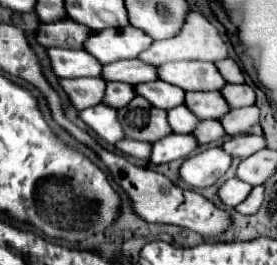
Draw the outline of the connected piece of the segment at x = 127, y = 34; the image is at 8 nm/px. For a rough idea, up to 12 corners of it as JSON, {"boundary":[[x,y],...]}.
{"boundary":[[127,26],[93,32],[83,48],[101,64],[137,58],[153,40]]}

